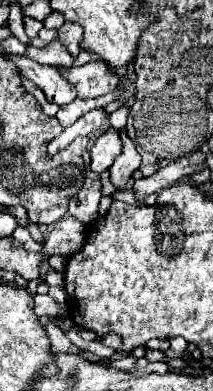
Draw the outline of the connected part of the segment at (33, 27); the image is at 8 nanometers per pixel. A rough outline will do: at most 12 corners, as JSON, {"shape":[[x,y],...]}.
{"shape":[[24,17],[24,29],[30,41],[44,27],[42,21]]}

